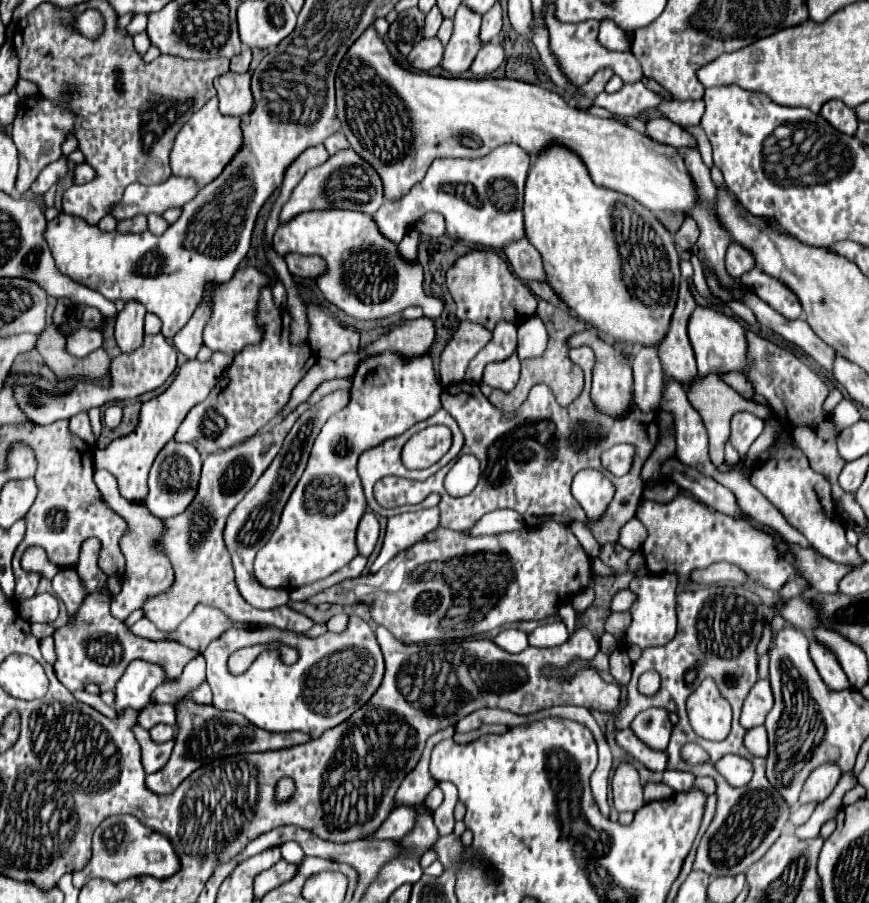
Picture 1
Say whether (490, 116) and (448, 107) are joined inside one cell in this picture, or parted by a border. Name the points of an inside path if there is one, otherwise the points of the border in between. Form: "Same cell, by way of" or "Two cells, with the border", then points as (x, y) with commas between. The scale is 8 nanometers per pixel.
Same cell, by way of (469, 116)

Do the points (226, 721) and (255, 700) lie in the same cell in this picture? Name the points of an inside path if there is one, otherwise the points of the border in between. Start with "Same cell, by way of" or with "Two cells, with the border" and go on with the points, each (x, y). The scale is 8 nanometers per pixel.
Two cells, with the border (211, 703), (217, 709), (234, 711), (245, 716), (254, 726), (259, 726), (261, 729), (268, 730), (268, 732), (300, 732)

